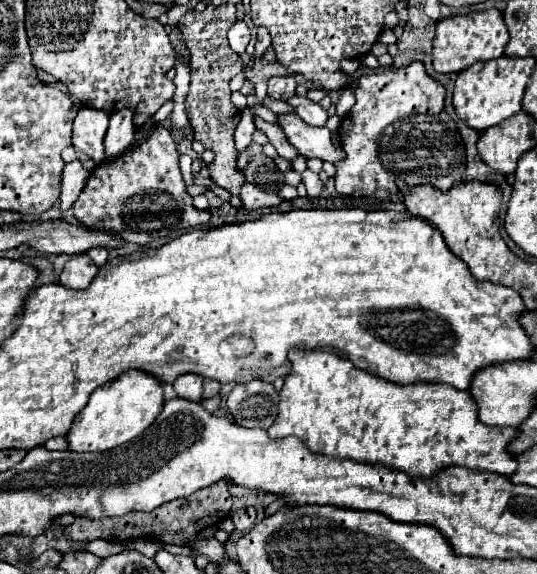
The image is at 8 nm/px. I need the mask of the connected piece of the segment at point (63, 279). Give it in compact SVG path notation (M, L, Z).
M80 254L80 256L72 256L66 262L66 266L64 266L58 280L66 288L86 290L96 274L98 274L98 266L92 264L92 260L86 254Z

